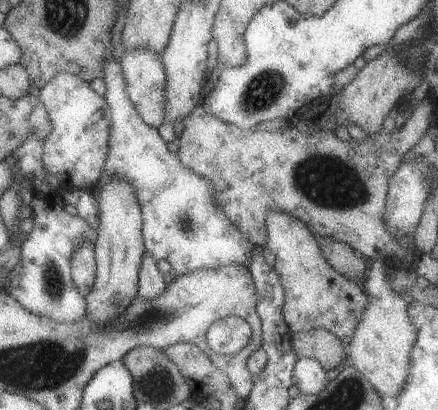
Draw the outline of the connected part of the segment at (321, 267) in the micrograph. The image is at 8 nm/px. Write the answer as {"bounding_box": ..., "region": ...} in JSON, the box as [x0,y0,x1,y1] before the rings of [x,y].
{"bounding_box":[263,209,365,346],"region":[[[270,209],[266,212],[263,224],[264,247],[274,255],[273,268],[283,289],[284,304],[281,314],[286,327],[291,333],[325,329],[346,346],[365,308],[365,293],[358,284],[347,280],[326,263],[314,234],[310,233],[300,220],[286,212]]]}

